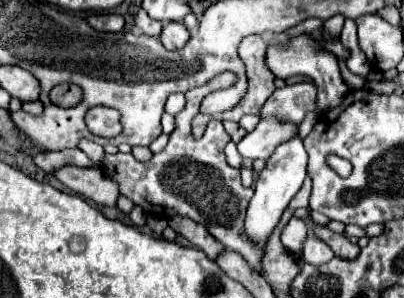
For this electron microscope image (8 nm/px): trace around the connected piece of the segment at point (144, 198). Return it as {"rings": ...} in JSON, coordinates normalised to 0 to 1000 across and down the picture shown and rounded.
{"rings":[[[535,258],[515,285],[460,312],[460,359],[436,386],[436,433],[421,446],[411,500],[386,513],[371,540],[347,547],[327,513],[262,513],[252,574],[297,621],[302,654],[327,668],[356,708],[411,735],[426,721],[480,735],[485,748],[505,755],[559,836],[594,849],[619,896],[644,909],[644,869],[653,842],[634,836],[604,789],[604,721],[629,634],[604,628],[594,607],[594,567],[569,560],[559,540],[554,493],[569,473],[559,433],[545,413],[515,413],[500,466],[480,466],[470,446],[470,406],[490,379],[500,326],[545,292],[554,292],[550,258]]]}

